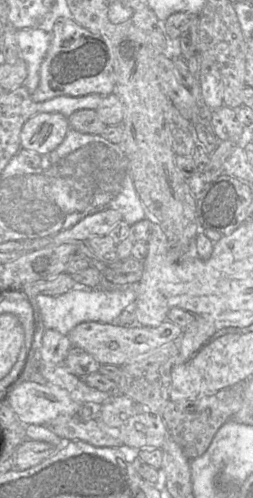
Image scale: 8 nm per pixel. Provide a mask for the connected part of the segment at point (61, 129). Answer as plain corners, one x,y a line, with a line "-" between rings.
37,113
23,125
21,147
45,155
63,142
69,129
69,120
63,114

